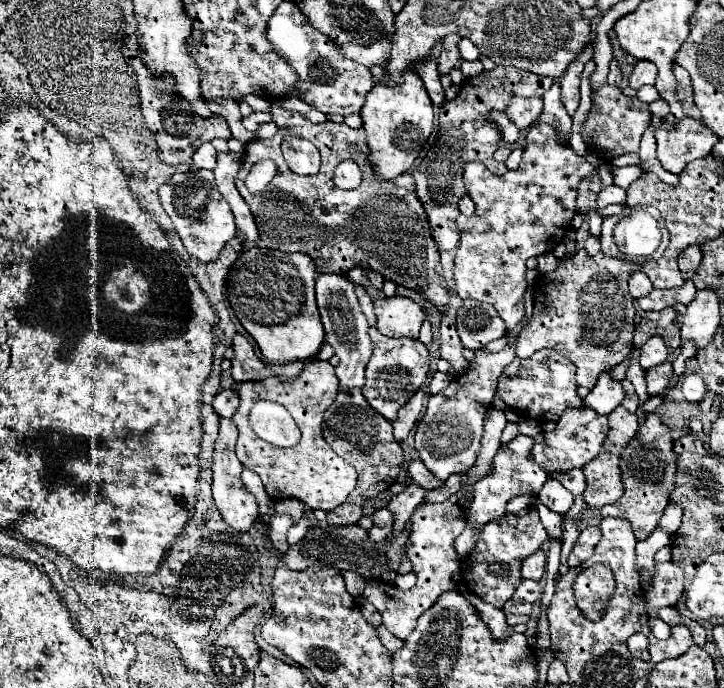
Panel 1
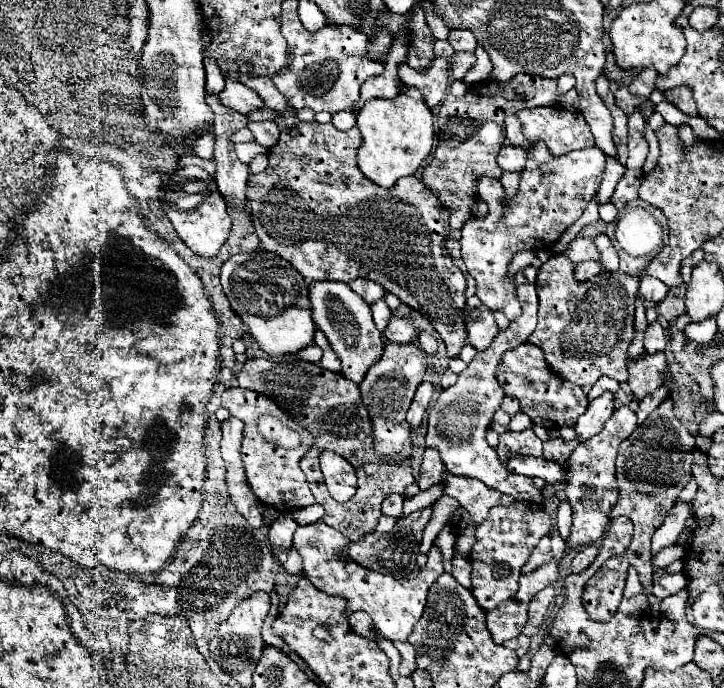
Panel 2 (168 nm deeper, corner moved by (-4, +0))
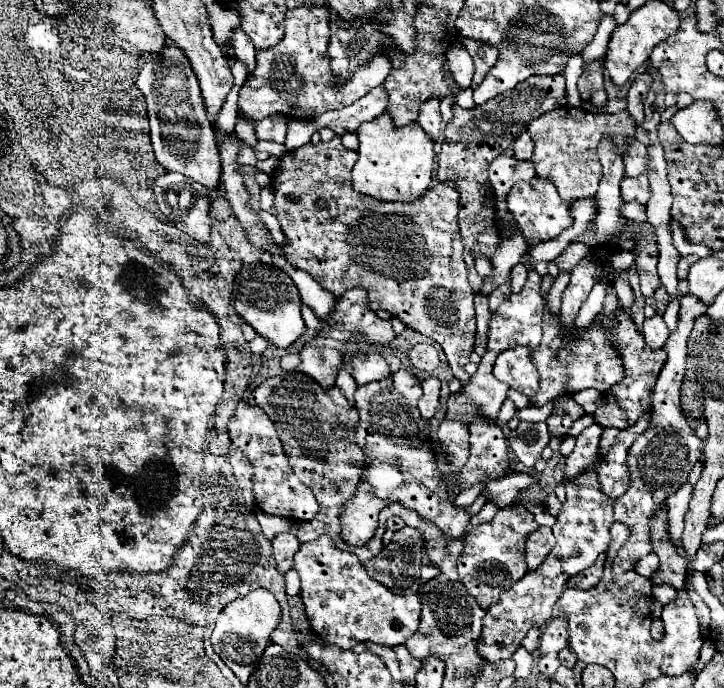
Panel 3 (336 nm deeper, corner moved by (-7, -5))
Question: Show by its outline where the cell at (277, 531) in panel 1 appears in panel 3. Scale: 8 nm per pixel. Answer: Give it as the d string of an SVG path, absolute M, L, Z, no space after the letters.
M280 533L280 535L272 541L272 547L274 547L276 569L278 569L280 573L286 573L288 569L292 569L292 557L294 557L296 549L300 547L296 535L292 535L292 533Z

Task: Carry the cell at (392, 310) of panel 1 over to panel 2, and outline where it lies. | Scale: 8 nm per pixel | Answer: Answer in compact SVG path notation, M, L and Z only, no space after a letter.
M391 316L387 330L383 332L389 340L395 342L413 342L419 334L415 322L411 318L399 318L399 316Z

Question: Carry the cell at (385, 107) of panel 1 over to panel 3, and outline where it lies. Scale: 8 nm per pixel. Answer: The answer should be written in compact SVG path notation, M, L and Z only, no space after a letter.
M388 113L364 123L358 131L360 151L352 169L352 189L380 201L418 201L430 187L434 169L434 143L420 129L418 123L408 127L394 127Z

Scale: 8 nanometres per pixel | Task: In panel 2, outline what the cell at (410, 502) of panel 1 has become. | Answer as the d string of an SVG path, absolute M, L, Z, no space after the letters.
M427 448L423 452L423 462L421 462L421 470L419 470L419 478L413 482L413 486L409 486L405 490L405 496L415 496L435 484L441 482L441 474L445 472L445 466L441 464L441 458L437 454L437 450L433 448Z

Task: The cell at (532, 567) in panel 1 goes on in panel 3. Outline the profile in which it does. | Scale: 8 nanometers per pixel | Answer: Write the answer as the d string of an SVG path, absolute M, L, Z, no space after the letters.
M538 527L536 533L530 533L524 549L528 569L534 571L548 557L548 551L552 547L554 547L554 535L550 527Z

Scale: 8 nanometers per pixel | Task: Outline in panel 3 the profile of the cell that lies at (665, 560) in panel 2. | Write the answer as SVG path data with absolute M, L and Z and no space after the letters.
M648 553L646 557L638 559L636 565L634 565L634 571L640 573L640 575L644 575L644 577L650 577L656 569L658 569L658 557L654 553Z

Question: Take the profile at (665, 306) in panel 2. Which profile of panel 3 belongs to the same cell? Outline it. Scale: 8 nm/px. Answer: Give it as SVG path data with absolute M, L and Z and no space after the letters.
M692 293L684 295L680 299L680 319L678 329L670 333L664 351L668 353L668 359L658 375L658 381L652 391L652 413L648 429L634 441L634 445L628 451L628 467L632 485L628 493L624 493L620 499L614 501L614 517L616 521L624 523L630 529L628 541L620 547L616 559L612 561L612 573L622 575L630 569L634 569L634 563L648 555L652 551L650 543L650 517L654 511L666 501L668 495L672 495L692 471L694 463L702 455L702 439L696 437L694 429L688 425L682 405L680 405L680 389L684 381L684 365L686 365L686 339L692 331L694 319L702 313L706 313L708 305L704 305L700 299L692 297Z

